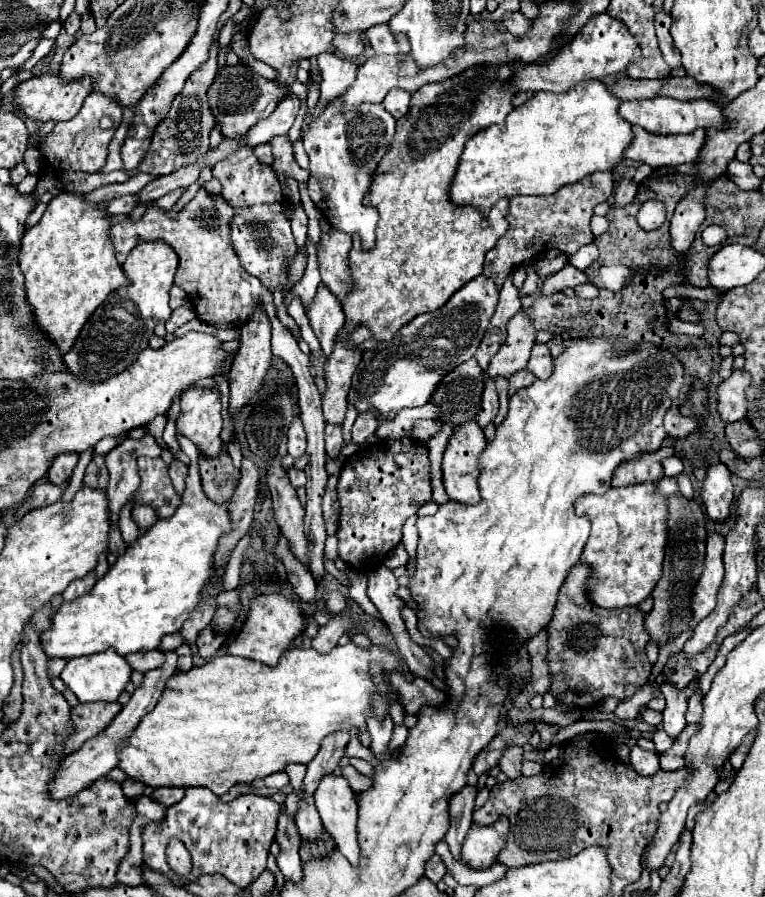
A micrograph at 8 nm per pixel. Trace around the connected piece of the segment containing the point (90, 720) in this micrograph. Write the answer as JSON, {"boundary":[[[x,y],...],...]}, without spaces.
{"boundary":[[[92,702],[74,706],[72,708],[74,732],[72,738],[68,740],[68,752],[76,752],[88,738],[102,732],[120,710],[122,710],[120,702]]]}

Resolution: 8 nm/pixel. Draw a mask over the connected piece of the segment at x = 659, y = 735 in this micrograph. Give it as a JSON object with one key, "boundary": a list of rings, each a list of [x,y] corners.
{"boundary":[[[663,729],[657,730],[654,733],[652,740],[655,744],[655,750],[658,754],[667,751],[673,744],[673,740]]]}

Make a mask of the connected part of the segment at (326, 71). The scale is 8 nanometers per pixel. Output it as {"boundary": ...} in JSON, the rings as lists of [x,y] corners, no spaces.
{"boundary":[[[330,52],[320,54],[316,60],[318,60],[318,68],[322,72],[322,84],[320,84],[322,96],[320,96],[316,110],[312,112],[312,120],[316,118],[316,114],[324,108],[324,104],[330,98],[340,96],[352,84],[352,78],[356,78],[356,70],[358,70],[358,64],[354,60],[344,60]]]}

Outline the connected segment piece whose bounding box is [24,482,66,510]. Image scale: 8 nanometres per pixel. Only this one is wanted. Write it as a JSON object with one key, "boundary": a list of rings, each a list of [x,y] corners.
{"boundary":[[[44,482],[44,484],[36,484],[30,498],[26,500],[24,508],[26,510],[32,510],[32,508],[40,508],[40,506],[50,506],[54,502],[60,500],[62,492],[66,490],[66,486],[52,486],[50,482]]]}

